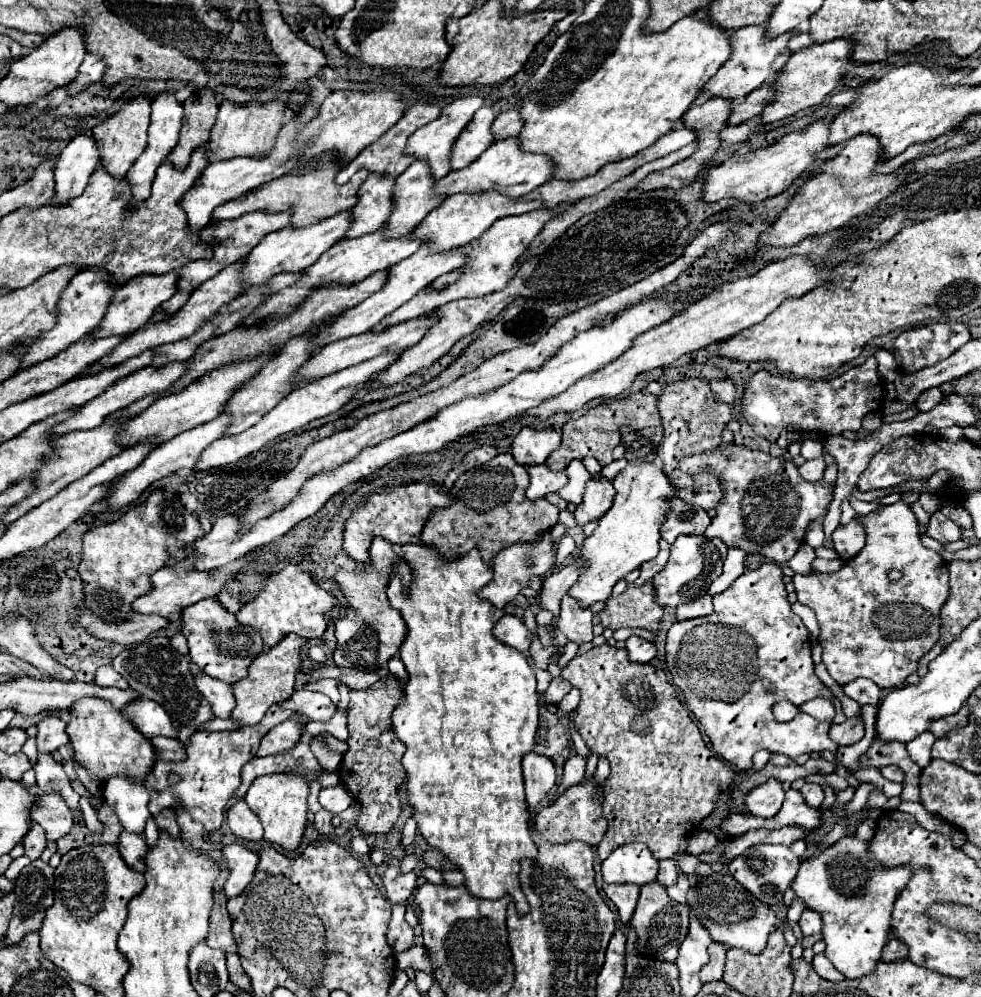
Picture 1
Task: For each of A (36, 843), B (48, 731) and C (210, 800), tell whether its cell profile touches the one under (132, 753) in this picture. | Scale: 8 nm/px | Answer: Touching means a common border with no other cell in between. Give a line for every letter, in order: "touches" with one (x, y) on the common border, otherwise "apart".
A: apart
B: touches (66, 733)
C: touches (151, 772)

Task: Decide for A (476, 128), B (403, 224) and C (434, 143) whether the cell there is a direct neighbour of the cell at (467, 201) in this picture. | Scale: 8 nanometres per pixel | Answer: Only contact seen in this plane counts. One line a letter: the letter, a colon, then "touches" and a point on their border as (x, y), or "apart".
A: apart
B: touches (428, 213)
C: apart

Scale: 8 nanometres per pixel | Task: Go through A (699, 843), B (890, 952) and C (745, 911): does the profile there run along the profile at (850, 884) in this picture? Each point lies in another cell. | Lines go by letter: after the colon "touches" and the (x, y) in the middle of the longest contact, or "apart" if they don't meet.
A: apart
B: touches (882, 949)
C: apart

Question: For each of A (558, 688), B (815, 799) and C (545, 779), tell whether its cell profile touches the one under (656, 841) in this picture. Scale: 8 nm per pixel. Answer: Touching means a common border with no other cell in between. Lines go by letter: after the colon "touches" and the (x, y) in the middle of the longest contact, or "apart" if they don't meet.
A: touches (566, 680)
B: touches (795, 780)
C: apart

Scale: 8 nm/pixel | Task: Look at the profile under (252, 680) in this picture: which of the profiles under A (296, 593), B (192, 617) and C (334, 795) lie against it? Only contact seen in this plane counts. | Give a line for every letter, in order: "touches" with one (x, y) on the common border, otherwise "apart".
A: touches (286, 635)
B: touches (248, 668)
C: apart

